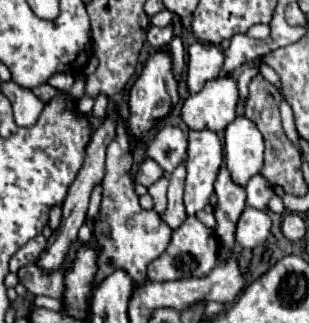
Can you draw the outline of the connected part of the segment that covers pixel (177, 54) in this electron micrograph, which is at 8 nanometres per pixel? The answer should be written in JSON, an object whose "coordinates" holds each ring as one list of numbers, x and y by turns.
{"coordinates":[[175,36,171,42,171,58,173,58,173,76,177,82,181,82,181,72,183,72,183,54,185,48,181,44,181,38]]}

